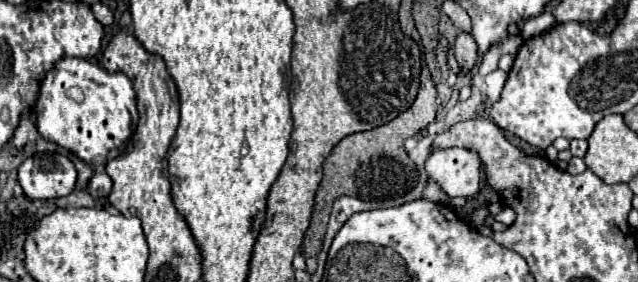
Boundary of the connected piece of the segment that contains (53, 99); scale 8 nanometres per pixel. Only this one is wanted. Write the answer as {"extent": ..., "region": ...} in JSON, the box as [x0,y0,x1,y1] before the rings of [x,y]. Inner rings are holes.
{"extent":[34,58,138,198],"region":[[[62,58],[50,72],[40,80],[38,100],[34,104],[36,128],[40,136],[74,152],[82,162],[92,166],[94,174],[88,180],[86,192],[94,198],[104,198],[112,190],[112,180],[106,174],[106,162],[124,152],[128,138],[138,122],[136,94],[126,74],[110,74],[102,66],[92,64],[84,58]],[[78,86],[84,92],[82,102],[74,102],[66,96],[66,90]]]}

